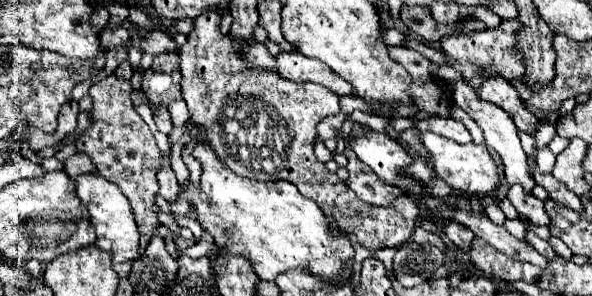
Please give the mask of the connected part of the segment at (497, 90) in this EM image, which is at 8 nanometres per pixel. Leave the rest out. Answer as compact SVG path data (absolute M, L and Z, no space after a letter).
M501 74L485 76L483 84L479 86L479 96L509 112L511 118L517 122L519 130L532 136L535 134L539 122L537 116L525 108L525 104L519 98L519 92L509 82L505 82Z

